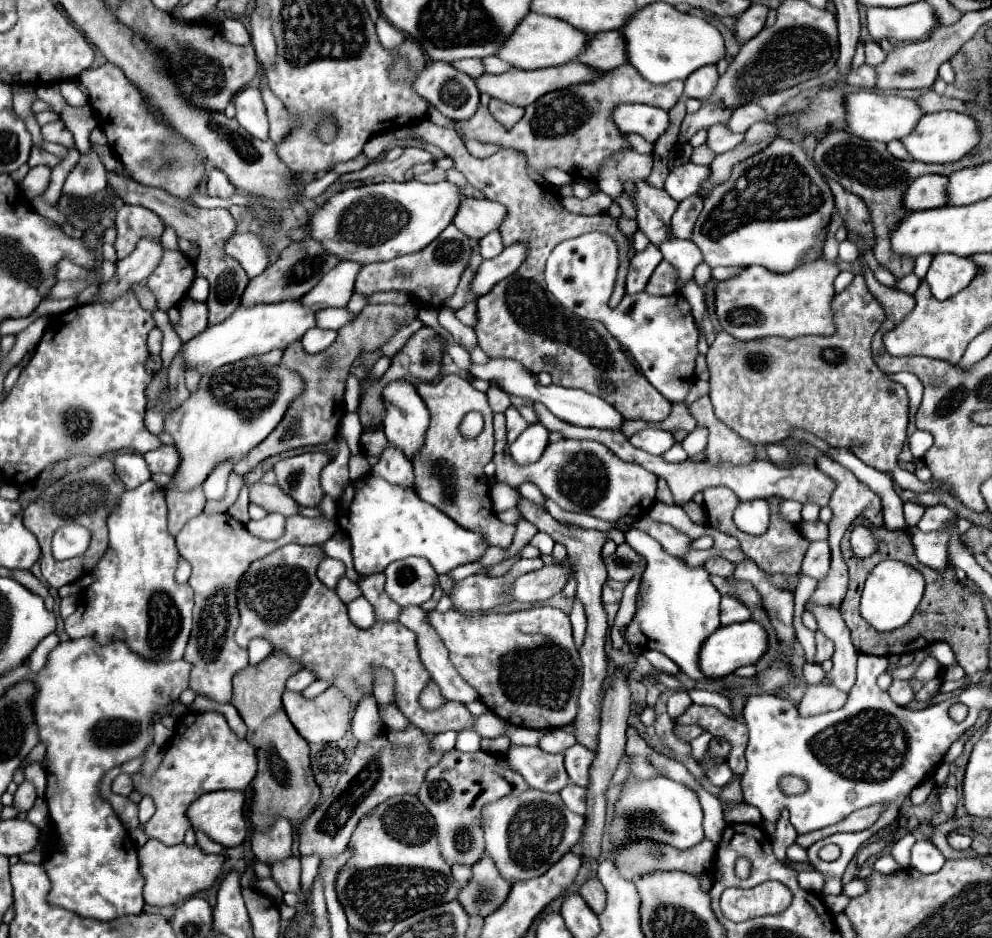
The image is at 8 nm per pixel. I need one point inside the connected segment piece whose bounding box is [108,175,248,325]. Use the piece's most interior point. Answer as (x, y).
(212, 228)

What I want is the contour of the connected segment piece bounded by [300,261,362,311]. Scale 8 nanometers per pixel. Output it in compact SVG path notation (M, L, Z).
M342 261L336 269L328 271L314 289L310 289L300 303L304 307L312 307L312 311L320 311L326 307L346 307L354 293L354 279L360 271L360 263Z

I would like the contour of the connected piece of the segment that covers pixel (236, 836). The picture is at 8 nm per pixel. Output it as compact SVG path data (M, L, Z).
M212 791L198 797L186 815L194 831L204 831L224 847L236 847L246 835L242 807L242 791Z

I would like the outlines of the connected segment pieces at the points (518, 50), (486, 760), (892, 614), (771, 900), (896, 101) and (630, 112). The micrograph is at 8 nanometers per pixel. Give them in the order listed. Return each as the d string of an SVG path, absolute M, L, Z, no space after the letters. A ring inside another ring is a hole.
M528 13L520 25L512 31L512 37L500 45L500 53L496 53L498 59L510 63L516 69L542 69L542 67L554 67L572 61L582 49L586 47L586 35L572 25L558 21L554 17L544 17L538 13Z
M456 749L446 753L442 761L428 771L426 781L418 791L418 799L424 803L424 807L436 821L440 853L444 861L450 867L472 867L476 861L480 861L480 857L484 855L484 831L480 821L482 807L492 801L498 801L500 797L516 797L524 793L524 789L530 789L530 785L524 781L524 777L520 777L520 773L508 769L504 755L494 755L486 751L462 753Z
M885 560L878 563L866 579L860 601L860 613L878 631L892 631L910 621L922 599L922 593L924 593L924 579L914 567L896 560Z
M776 881L762 883L752 889L726 889L720 897L720 907L726 919L746 921L752 917L776 915L792 903L792 891Z
M854 91L848 93L844 97L844 109L846 109L846 131L856 135L856 137L864 137L866 141L882 141L888 143L892 139L902 139L904 135L908 135L918 119L924 115L922 109L906 97L898 97L898 95L884 95L884 93L876 93L876 91Z
M620 105L612 117L622 133L638 133L650 143L656 143L670 127L668 113L650 105Z

